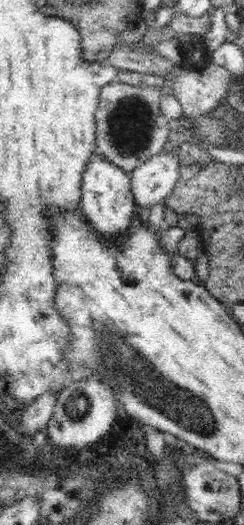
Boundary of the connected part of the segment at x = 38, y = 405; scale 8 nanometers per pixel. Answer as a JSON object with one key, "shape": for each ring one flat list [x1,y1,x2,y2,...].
{"shape":[[46,390,46,394,42,394,30,406,26,406,24,408,26,412,24,412,22,422,20,422,20,432,30,436,30,438,38,430,44,432,46,424,52,420,58,396,60,396,60,390]]}

